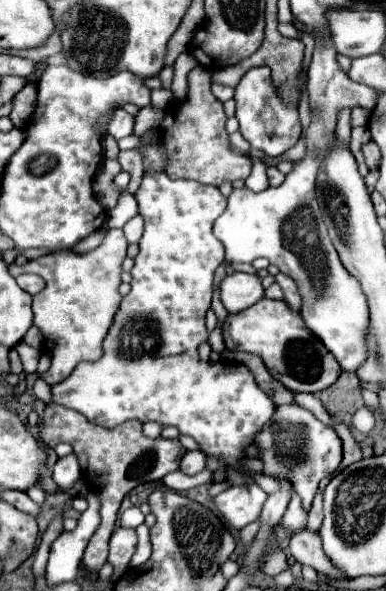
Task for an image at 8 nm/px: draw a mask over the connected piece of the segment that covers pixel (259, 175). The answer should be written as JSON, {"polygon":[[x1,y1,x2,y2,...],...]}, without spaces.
{"polygon":[[253,159,253,171,251,171,251,177,245,181,245,185,259,193,259,191,265,191,269,187,269,181,267,181,267,175,265,175,265,163,261,159]]}

